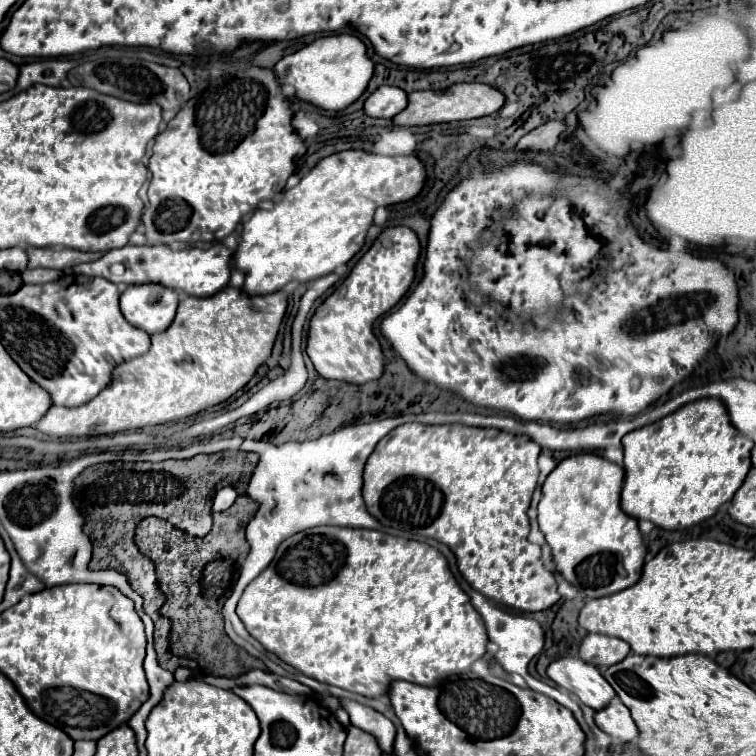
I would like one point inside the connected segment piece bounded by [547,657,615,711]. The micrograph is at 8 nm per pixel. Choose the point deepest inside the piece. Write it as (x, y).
(571, 673)

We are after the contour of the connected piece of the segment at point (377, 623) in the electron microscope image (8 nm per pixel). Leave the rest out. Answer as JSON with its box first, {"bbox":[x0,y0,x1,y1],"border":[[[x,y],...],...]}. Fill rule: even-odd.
{"bbox":[237,527,489,697],"border":[[[313,527],[301,533],[291,535],[289,539],[285,539],[279,549],[275,559],[271,561],[271,565],[259,575],[255,577],[239,605],[237,605],[237,615],[239,619],[247,625],[247,631],[271,653],[277,653],[281,659],[285,659],[289,665],[293,665],[295,669],[299,669],[301,673],[305,673],[307,677],[313,677],[321,683],[329,683],[353,693],[361,693],[367,697],[375,697],[375,695],[383,695],[387,693],[391,681],[403,679],[409,683],[417,683],[417,685],[433,685],[437,679],[447,677],[447,675],[465,675],[465,679],[471,679],[471,675],[467,675],[472,671],[473,661],[483,658],[485,652],[485,643],[489,645],[489,637],[483,625],[483,619],[479,617],[479,613],[473,609],[473,605],[469,603],[469,597],[465,595],[465,591],[459,587],[459,583],[455,581],[453,573],[447,567],[447,559],[433,549],[427,543],[421,541],[413,541],[413,539],[403,539],[403,537],[393,537],[393,535],[385,535],[381,531],[371,531],[371,529],[351,529],[351,527]],[[347,583],[357,585],[357,593],[347,593],[343,589],[351,587]]]}

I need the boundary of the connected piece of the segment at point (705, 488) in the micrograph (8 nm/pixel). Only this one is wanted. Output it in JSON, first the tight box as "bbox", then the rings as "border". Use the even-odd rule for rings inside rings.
{"bbox":[621,399,753,531],"border":[[[697,399],[677,411],[665,415],[661,421],[635,429],[623,437],[623,467],[625,481],[621,489],[621,509],[633,519],[645,519],[669,531],[697,525],[717,513],[717,509],[731,501],[735,491],[743,485],[751,469],[753,441],[735,429],[725,405],[719,399]]]}

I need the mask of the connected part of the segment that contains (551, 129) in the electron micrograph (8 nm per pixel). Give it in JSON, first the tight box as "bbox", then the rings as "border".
{"bbox":[517,121,565,153],"border":[[[547,121],[541,127],[533,129],[531,133],[527,133],[525,137],[519,139],[517,143],[517,151],[539,151],[539,153],[547,153],[557,145],[557,137],[565,131],[565,125],[561,121]]]}

